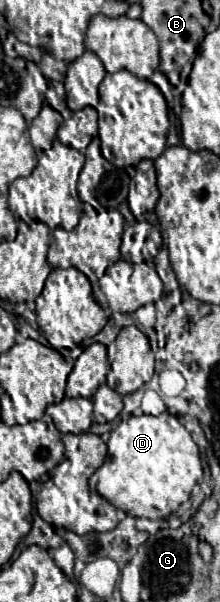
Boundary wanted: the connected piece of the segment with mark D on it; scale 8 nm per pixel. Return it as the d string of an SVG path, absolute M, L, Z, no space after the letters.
M163 412L159 416L131 416L113 428L107 442L107 458L89 478L89 486L125 514L157 520L187 502L201 476L197 444L177 416Z

